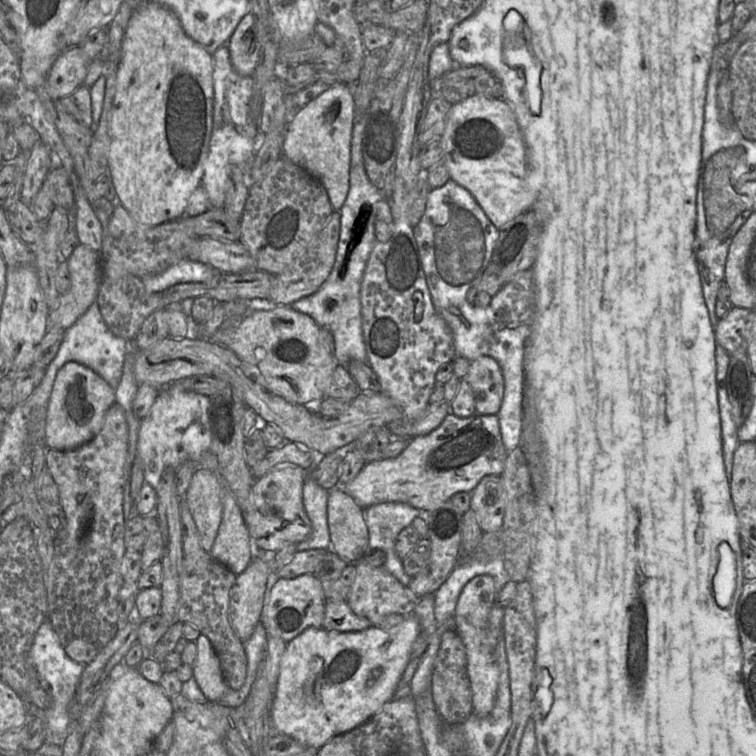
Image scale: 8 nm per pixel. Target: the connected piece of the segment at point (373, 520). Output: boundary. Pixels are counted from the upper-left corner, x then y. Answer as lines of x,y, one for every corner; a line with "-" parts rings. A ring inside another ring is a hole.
384,502
364,508
364,519
368,528
368,547
370,551
382,550
386,554
383,567
404,586
412,578
403,568
403,560
395,553
398,534
411,526
416,517
421,517
428,524
427,510
417,509
400,502

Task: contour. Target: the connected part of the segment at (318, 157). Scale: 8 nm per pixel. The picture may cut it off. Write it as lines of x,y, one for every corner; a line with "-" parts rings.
336,83
304,107
293,112
282,145
282,155
305,169
326,189
334,211
339,211
349,192
351,139
357,109
350,85

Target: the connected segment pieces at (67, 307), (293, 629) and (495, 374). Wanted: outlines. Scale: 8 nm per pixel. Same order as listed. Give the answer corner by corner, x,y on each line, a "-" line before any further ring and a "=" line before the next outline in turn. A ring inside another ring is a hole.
79,244
66,260
70,276
68,290
59,295
57,304
48,314
49,326
68,329
96,301
98,289
102,281
102,271
99,251
92,250
86,245
=
303,574
292,579
277,578
262,609
260,623
268,636
279,637
288,643
309,627
322,628
325,605
322,585
313,574
=
490,356
475,359
464,379
472,389
476,413
498,415
504,398
504,377
498,362

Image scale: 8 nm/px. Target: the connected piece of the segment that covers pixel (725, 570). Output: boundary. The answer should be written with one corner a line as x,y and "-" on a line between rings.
728,544
719,546
718,565
712,580
712,592
717,605
726,608
731,604
736,588
736,557

